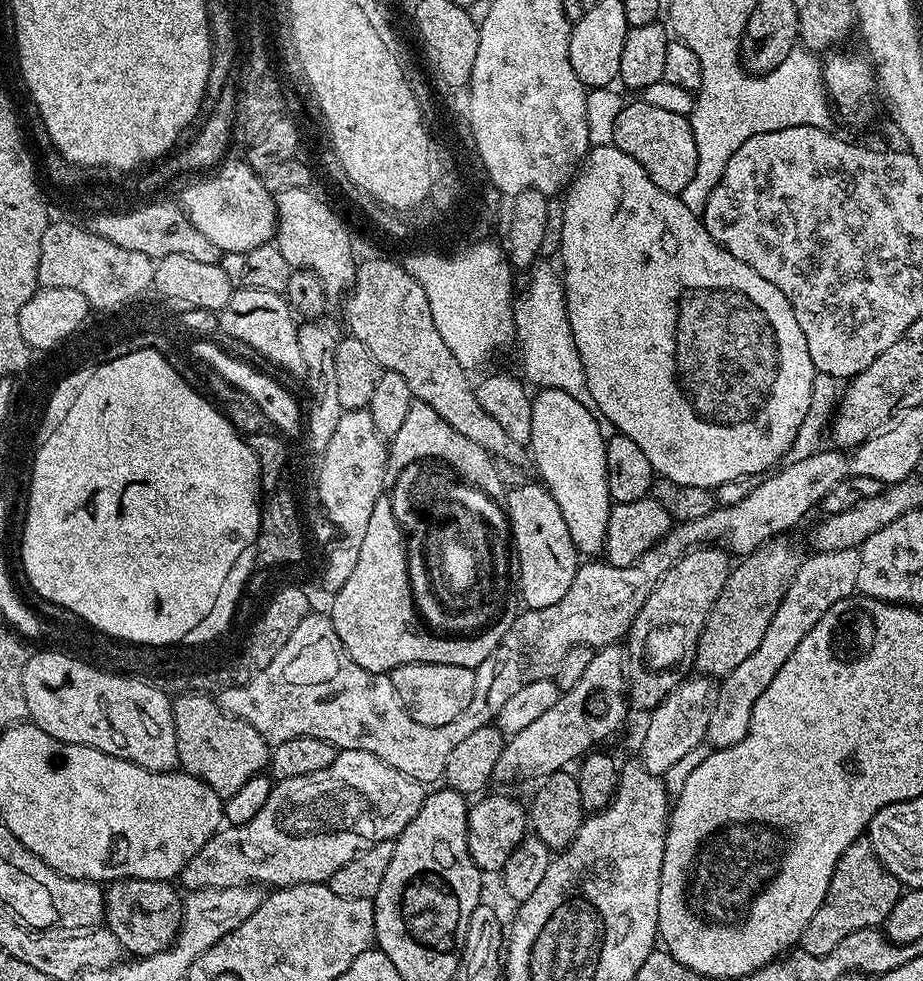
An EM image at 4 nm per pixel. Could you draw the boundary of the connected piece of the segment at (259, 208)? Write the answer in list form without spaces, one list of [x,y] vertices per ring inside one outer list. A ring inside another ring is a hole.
[[[224,162],[219,165],[211,174],[203,178],[196,178],[184,193],[178,197],[178,203],[184,213],[218,246],[221,253],[245,252],[254,250],[258,246],[269,243],[276,234],[276,201],[273,193],[268,191],[263,179],[258,175],[257,169],[251,164],[228,164]]]

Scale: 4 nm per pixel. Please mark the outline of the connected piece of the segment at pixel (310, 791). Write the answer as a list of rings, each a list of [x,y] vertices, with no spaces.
[[[366,750],[337,751],[334,762],[330,762],[326,770],[273,783],[266,806],[262,806],[262,810],[258,810],[250,822],[224,826],[215,832],[210,842],[206,842],[206,846],[202,846],[202,850],[194,854],[192,861],[184,867],[178,877],[179,883],[184,883],[188,890],[229,888],[243,884],[269,884],[267,887],[275,890],[295,884],[325,883],[334,870],[338,870],[338,866],[346,866],[346,862],[350,862],[350,858],[363,848],[387,840],[395,841],[424,805],[425,795],[425,785],[402,774],[402,770],[382,762],[382,758],[366,754]]]

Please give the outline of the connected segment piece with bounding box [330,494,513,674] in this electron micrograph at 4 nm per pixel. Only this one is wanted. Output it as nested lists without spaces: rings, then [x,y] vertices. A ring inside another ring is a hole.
[[[385,494],[374,502],[374,510],[370,513],[370,523],[366,526],[366,535],[362,538],[362,550],[358,554],[358,562],[350,578],[331,597],[332,612],[330,619],[346,654],[358,662],[367,672],[391,674],[398,666],[407,664],[437,664],[438,666],[466,666],[476,668],[479,664],[487,664],[494,654],[498,642],[512,625],[511,615],[501,615],[495,622],[489,623],[483,630],[475,634],[437,634],[424,623],[418,615],[415,600],[412,598],[412,583],[408,577],[408,549],[406,532],[400,529],[401,517],[393,497]]]

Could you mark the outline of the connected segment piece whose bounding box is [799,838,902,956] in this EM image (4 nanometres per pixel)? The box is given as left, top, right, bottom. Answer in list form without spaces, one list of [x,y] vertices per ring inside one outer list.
[[[867,838],[855,840],[846,846],[842,858],[838,858],[834,878],[830,878],[830,890],[826,890],[822,906],[818,906],[814,918],[810,918],[806,930],[800,935],[799,947],[806,954],[830,954],[846,934],[854,934],[854,930],[863,928],[880,928],[901,895],[900,880],[882,866],[871,842]]]

